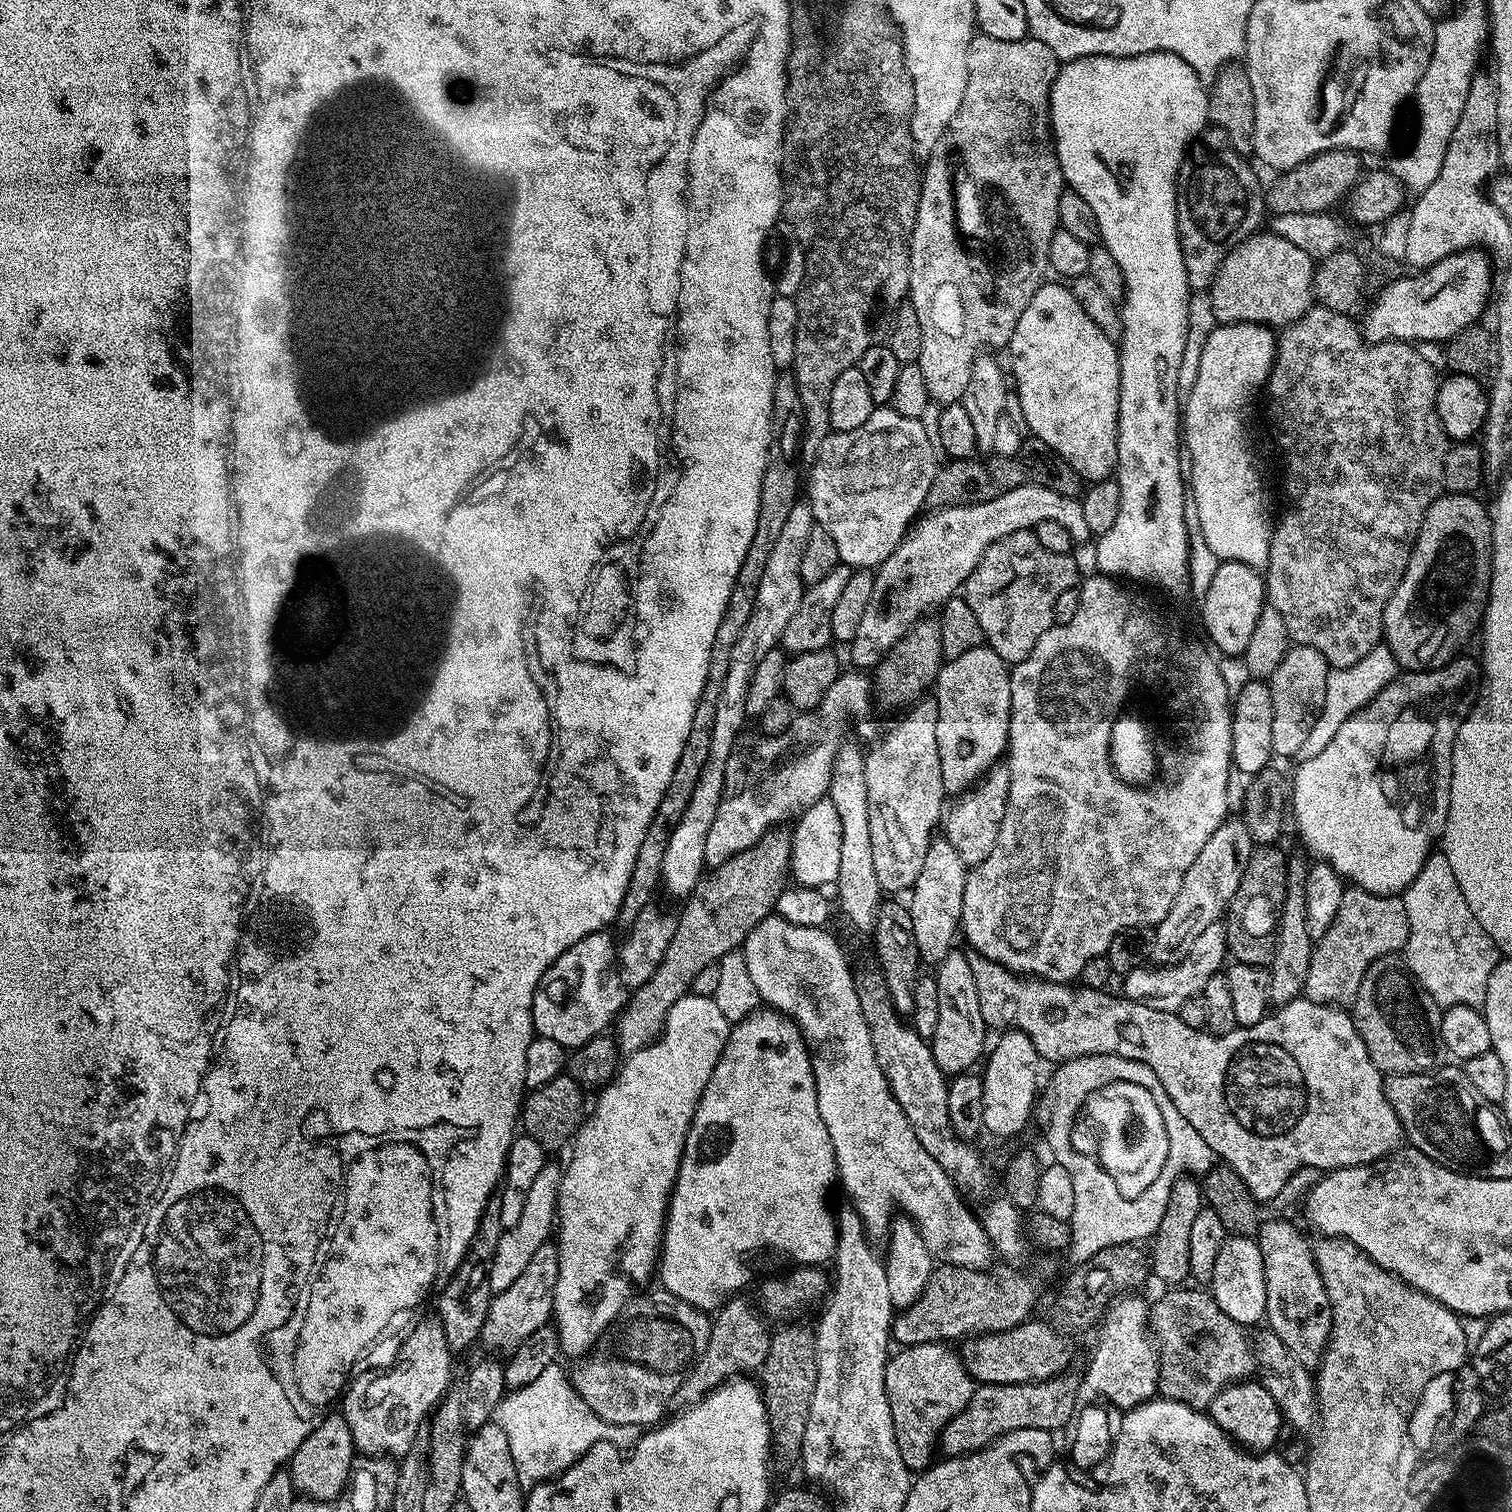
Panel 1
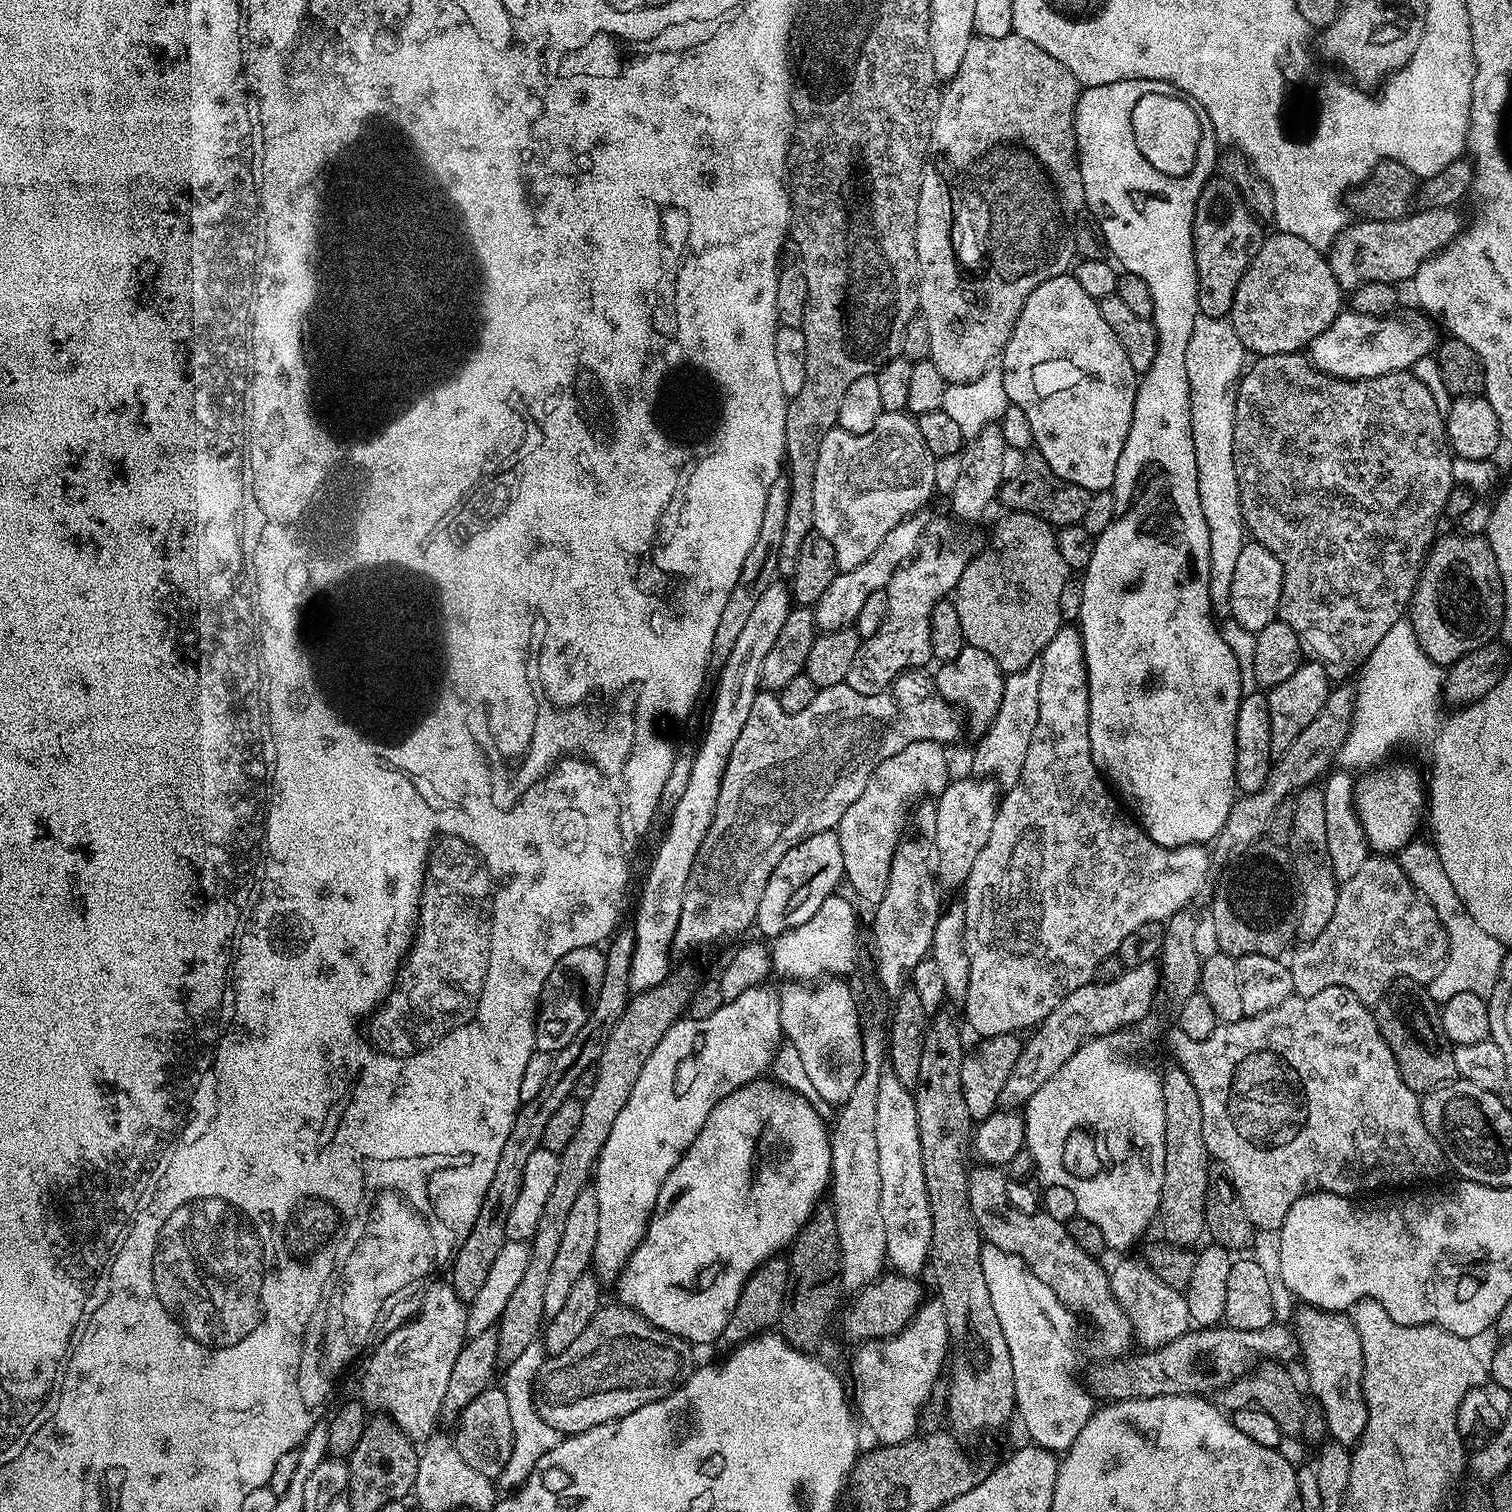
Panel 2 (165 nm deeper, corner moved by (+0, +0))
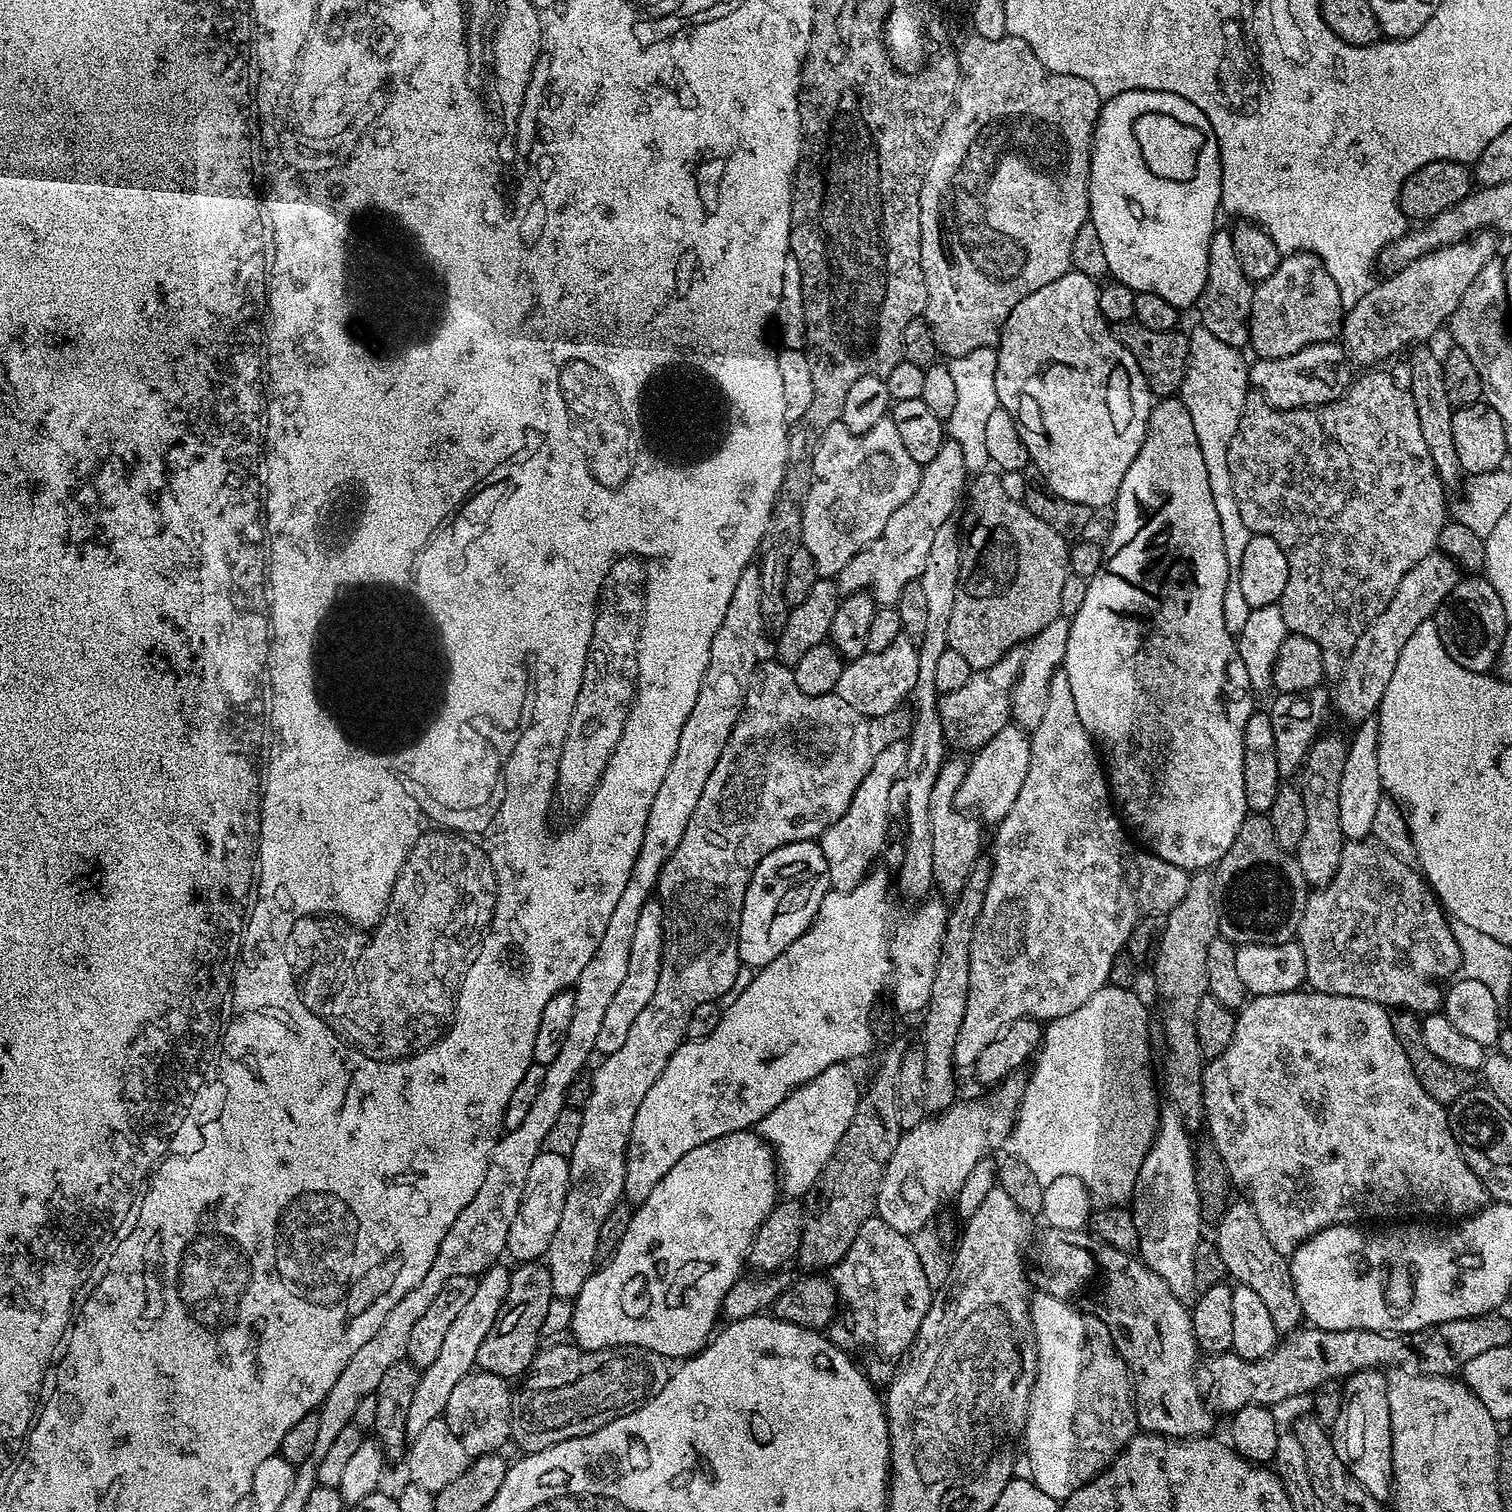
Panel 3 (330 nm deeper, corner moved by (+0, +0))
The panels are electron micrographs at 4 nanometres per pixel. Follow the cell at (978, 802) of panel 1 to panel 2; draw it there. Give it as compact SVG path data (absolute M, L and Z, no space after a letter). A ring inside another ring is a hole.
M1033 666L1020 672L1009 672L1004 677L1002 702L994 714L994 722L975 741L976 753L972 756L972 768L977 777L991 778L1001 789L1012 788L1022 774L1026 754L1030 750L1030 738L1034 738L1034 726L1038 722L1038 682L1040 669Z

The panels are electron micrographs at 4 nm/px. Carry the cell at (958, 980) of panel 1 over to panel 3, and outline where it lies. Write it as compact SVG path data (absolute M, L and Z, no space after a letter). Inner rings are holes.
M949 755L938 770L938 778L934 778L934 790L930 790L930 839L934 849L932 882L935 891L944 898L959 895L962 886L966 886L966 878L970 878L970 870L974 870L974 862L978 862L982 854L981 821L975 815L962 810L956 802L958 786L962 786L967 770L968 760L965 757Z

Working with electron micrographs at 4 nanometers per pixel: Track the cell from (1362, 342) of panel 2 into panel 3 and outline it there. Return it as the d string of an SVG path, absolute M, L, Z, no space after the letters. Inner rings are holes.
M1329 342L1326 344L1311 344L1302 350L1298 350L1298 354L1290 354L1286 358L1278 358L1277 360L1253 359L1253 364L1251 361L1250 367L1248 368L1248 383L1255 391L1256 388L1260 391L1261 398L1265 400L1263 403L1270 408L1313 408L1315 404L1329 404L1331 400L1337 400L1342 394L1342 384L1340 388L1340 352L1342 353L1342 348L1339 343Z

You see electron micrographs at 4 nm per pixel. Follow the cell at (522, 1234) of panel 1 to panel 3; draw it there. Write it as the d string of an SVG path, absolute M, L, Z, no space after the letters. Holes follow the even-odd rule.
M497 1262L482 1273L474 1290L474 1295L470 1298L470 1303L463 1308L462 1314L458 1314L458 1318L454 1318L454 1323L450 1325L450 1330L446 1333L446 1339L438 1358L434 1358L434 1362L430 1362L430 1366L426 1366L421 1371L418 1390L414 1390L414 1399L411 1400L410 1406L406 1410L406 1434L409 1438L422 1434L422 1429L429 1422L434 1422L443 1417L446 1402L449 1400L454 1386L458 1386L458 1382L462 1382L462 1378L466 1378L466 1374L476 1368L478 1346L482 1346L482 1341L486 1339L486 1334L490 1334L490 1326L494 1326L494 1322L506 1302L506 1290L510 1290L512 1274L507 1267L504 1269L502 1265L503 1263Z

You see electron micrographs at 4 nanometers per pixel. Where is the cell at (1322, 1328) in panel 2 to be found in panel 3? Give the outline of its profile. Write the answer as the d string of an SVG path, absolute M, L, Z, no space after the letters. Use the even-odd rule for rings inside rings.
M1367 1368L1347 1377L1342 1384L1344 1405L1336 1423L1331 1425L1330 1439L1338 1458L1354 1474L1354 1478L1374 1499L1384 1502L1393 1495L1392 1431L1390 1406L1386 1402L1388 1377L1383 1371Z

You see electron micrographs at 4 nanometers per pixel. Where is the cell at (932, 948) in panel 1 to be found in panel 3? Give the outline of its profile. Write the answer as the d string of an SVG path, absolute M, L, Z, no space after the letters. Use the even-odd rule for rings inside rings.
M1010 722L998 730L998 734L994 734L994 738L990 738L990 742L983 744L973 755L976 757L968 760L966 778L962 780L962 786L958 786L956 795L961 809L975 814L985 825L995 826L1004 820L1018 798L1018 790L1022 790L1022 782L1026 782L1031 746L1029 733L1015 723Z

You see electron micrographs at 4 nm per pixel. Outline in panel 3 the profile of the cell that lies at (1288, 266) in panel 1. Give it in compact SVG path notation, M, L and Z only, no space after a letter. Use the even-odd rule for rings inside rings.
M1294 252L1281 259L1270 278L1253 287L1248 344L1259 359L1286 358L1311 344L1335 341L1341 335L1345 315L1346 305L1323 262L1312 252Z

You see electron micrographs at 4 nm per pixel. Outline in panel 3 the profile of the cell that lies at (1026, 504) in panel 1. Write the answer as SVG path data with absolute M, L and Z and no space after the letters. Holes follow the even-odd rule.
M901 634L898 639L886 646L886 650L865 652L856 660L849 660L838 678L835 696L842 698L846 706L854 706L863 716L888 716L897 711L900 703L907 701L916 689L918 682L917 645Z

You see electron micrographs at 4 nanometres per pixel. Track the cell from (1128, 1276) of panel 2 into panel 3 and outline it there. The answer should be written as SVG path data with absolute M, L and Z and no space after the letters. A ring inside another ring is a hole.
M1171 1106L1159 1109L1156 1135L1152 1138L1152 1145L1144 1156L1142 1166L1136 1175L1136 1181L1132 1187L1130 1197L1130 1211L1133 1216L1134 1226L1137 1228L1139 1259L1148 1269L1168 1283L1168 1289L1176 1295L1180 1301L1187 1301L1187 1296L1193 1295L1192 1288L1196 1284L1194 1274L1194 1254L1197 1244L1201 1243L1200 1208L1198 1200L1197 1183L1195 1182L1194 1140L1191 1140L1190 1129L1184 1124L1184 1120Z

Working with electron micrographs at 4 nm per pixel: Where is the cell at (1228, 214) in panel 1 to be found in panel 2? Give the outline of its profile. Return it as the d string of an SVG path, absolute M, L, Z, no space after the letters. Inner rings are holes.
M1213 178L1206 182L1194 210L1192 237L1194 238L1194 262L1198 286L1199 315L1212 322L1220 322L1232 311L1234 290L1242 282L1242 274L1250 266L1254 254L1260 249L1261 221L1253 216L1234 182Z

